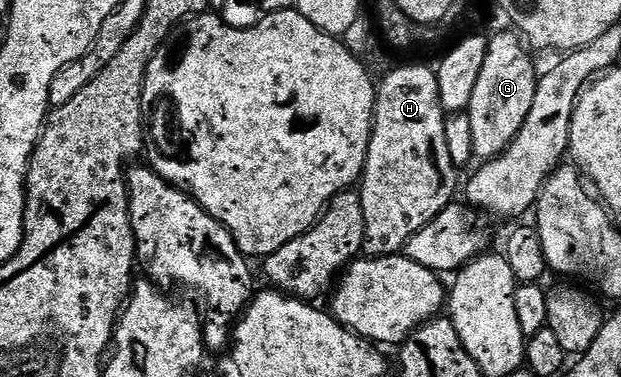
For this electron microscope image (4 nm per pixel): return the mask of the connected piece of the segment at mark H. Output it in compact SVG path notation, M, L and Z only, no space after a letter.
M399 67L396 71L391 71L384 77L383 83L378 84L377 94L375 96L375 122L371 128L371 144L367 150L367 165L363 168L363 178L361 188L358 192L359 203L363 207L363 216L365 217L365 237L363 245L366 254L371 257L380 255L394 255L402 252L406 248L408 241L414 237L426 223L432 223L433 220L446 207L452 206L455 195L455 174L457 168L455 162L449 157L449 148L445 146L445 112L441 101L439 100L439 77L434 70L427 67Z

